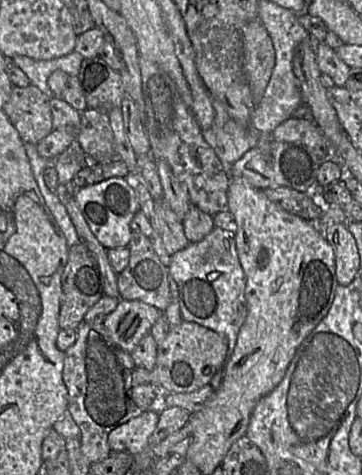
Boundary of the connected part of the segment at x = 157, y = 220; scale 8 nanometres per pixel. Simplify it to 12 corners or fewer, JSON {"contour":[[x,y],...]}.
{"contour":[[163,198],[149,221],[170,256],[189,244],[182,220]]}

